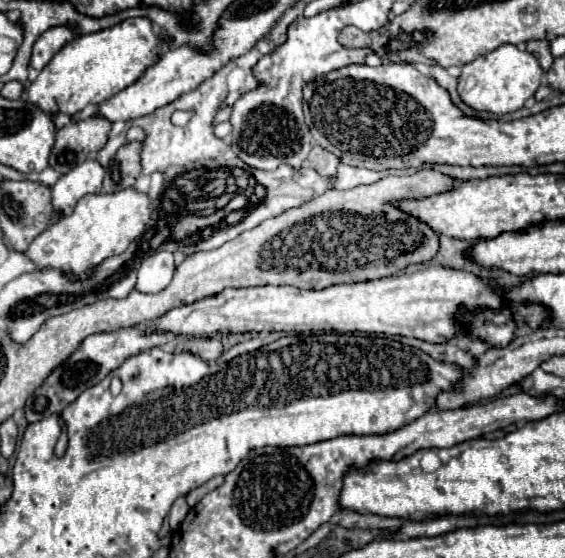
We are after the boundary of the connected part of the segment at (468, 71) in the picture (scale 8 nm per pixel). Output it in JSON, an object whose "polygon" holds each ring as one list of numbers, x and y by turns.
{"polygon":[[504,44,498,50,462,66,462,74,458,78,458,94,466,106,478,112,492,112,502,116,520,110,524,102,534,96,542,82,542,74,544,72,538,60,530,52,522,52,512,44]]}

